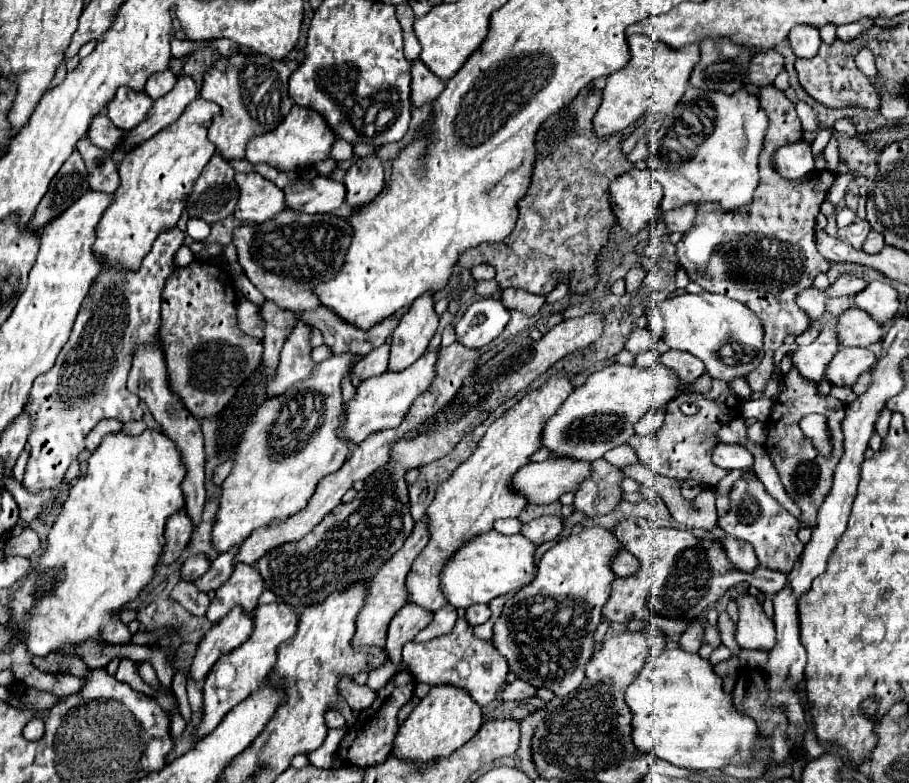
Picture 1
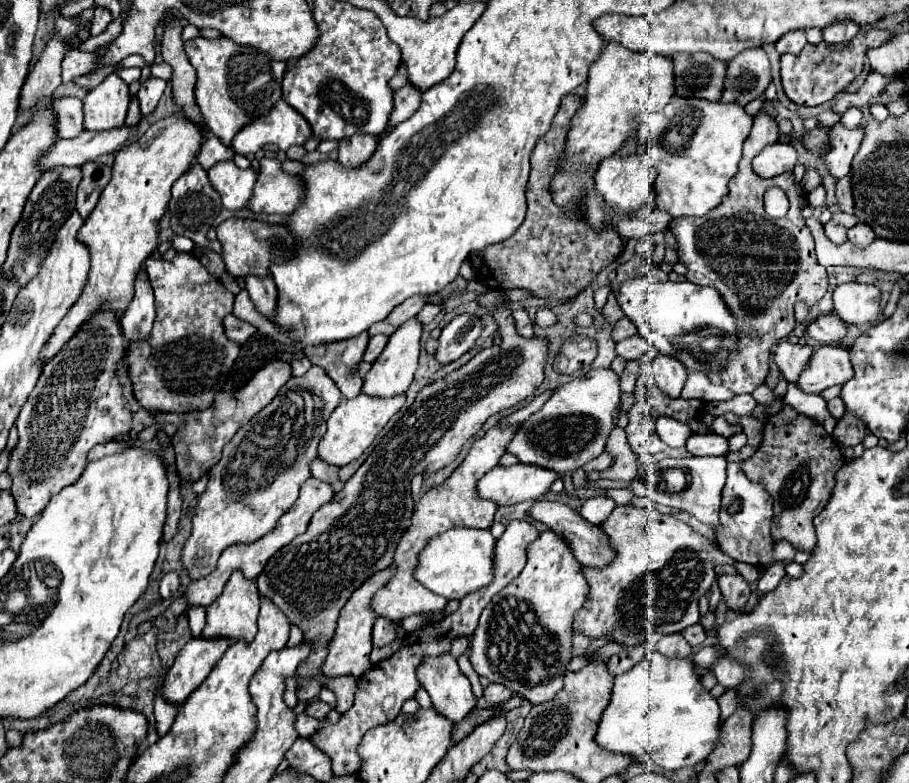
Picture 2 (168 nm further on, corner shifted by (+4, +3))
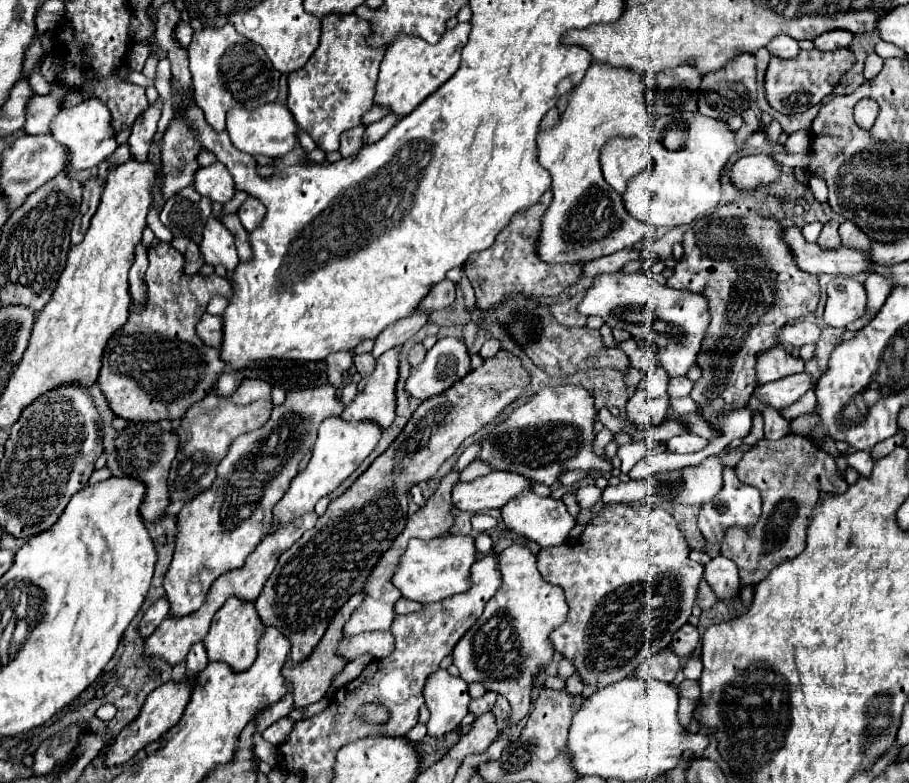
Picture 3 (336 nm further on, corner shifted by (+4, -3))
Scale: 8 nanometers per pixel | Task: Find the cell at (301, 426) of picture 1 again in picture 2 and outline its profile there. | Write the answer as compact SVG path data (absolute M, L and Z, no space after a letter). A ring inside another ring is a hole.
M313 365L305 375L291 377L263 411L259 411L247 425L243 425L237 435L225 445L221 461L209 471L207 489L199 495L193 515L193 529L189 539L181 551L181 563L189 575L189 579L197 581L215 571L219 555L237 543L253 543L263 537L269 529L275 527L277 519L289 511L299 495L301 485L309 479L309 463L317 457L317 445L321 435L325 433L325 423L331 411L343 401L339 387L331 381L331 377L317 365Z

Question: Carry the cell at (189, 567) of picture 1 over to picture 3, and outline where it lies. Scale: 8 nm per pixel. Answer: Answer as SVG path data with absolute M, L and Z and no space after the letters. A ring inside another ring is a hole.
M161 597L161 599L157 599L149 609L147 609L147 613L145 613L145 617L143 617L143 621L141 621L141 635L143 637L149 637L157 627L159 627L159 623L165 619L169 615L169 603L167 603L167 597Z

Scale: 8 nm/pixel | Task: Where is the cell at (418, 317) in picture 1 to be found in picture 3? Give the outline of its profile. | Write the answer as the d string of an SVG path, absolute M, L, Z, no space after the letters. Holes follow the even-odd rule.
M393 347L377 359L377 367L371 377L363 377L357 385L355 401L341 413L347 421L369 419L387 429L395 419L395 385L399 379L399 353L401 347Z

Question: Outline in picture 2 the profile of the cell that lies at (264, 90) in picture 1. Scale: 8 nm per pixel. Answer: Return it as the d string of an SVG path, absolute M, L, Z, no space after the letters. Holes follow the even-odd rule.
M227 37L185 41L185 51L197 71L195 97L207 121L207 127L225 145L231 145L235 133L249 121L265 115L281 99L281 79L285 63L271 59L267 53L249 45L239 45Z

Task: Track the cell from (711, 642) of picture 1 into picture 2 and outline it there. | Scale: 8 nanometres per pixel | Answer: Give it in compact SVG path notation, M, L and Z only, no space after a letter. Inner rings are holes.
M695 623L693 627L687 627L685 631L681 631L681 635L685 637L685 641L687 641L691 647L699 647L699 645L703 645L703 641L705 641L705 629L703 629L699 623Z

